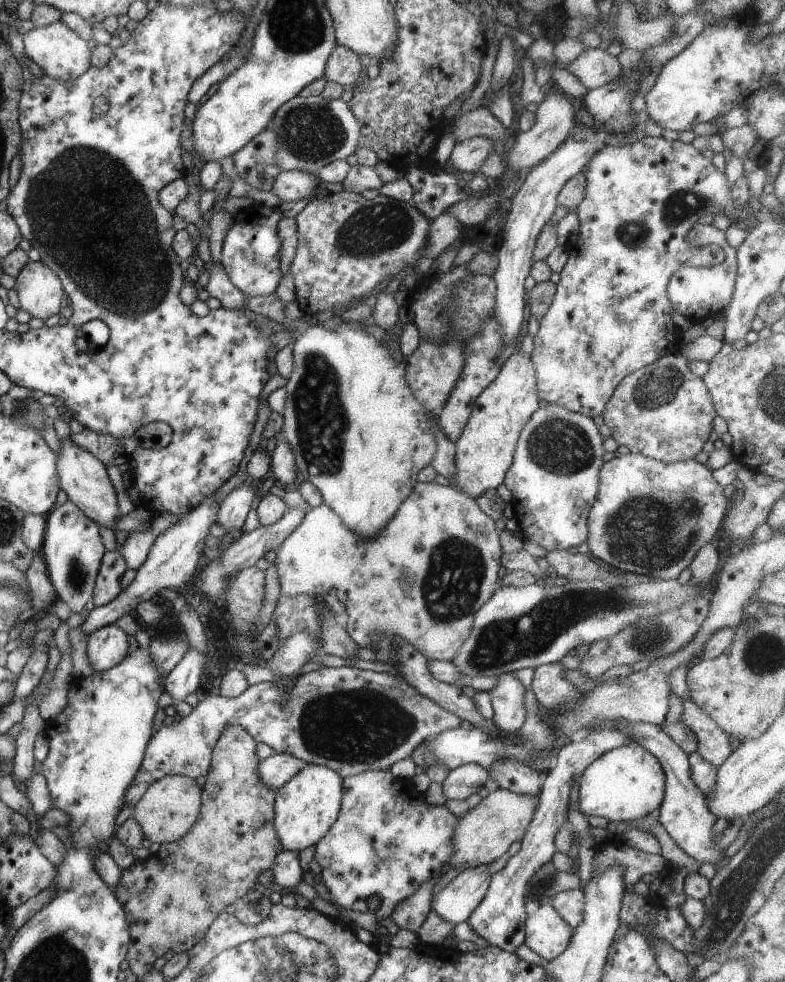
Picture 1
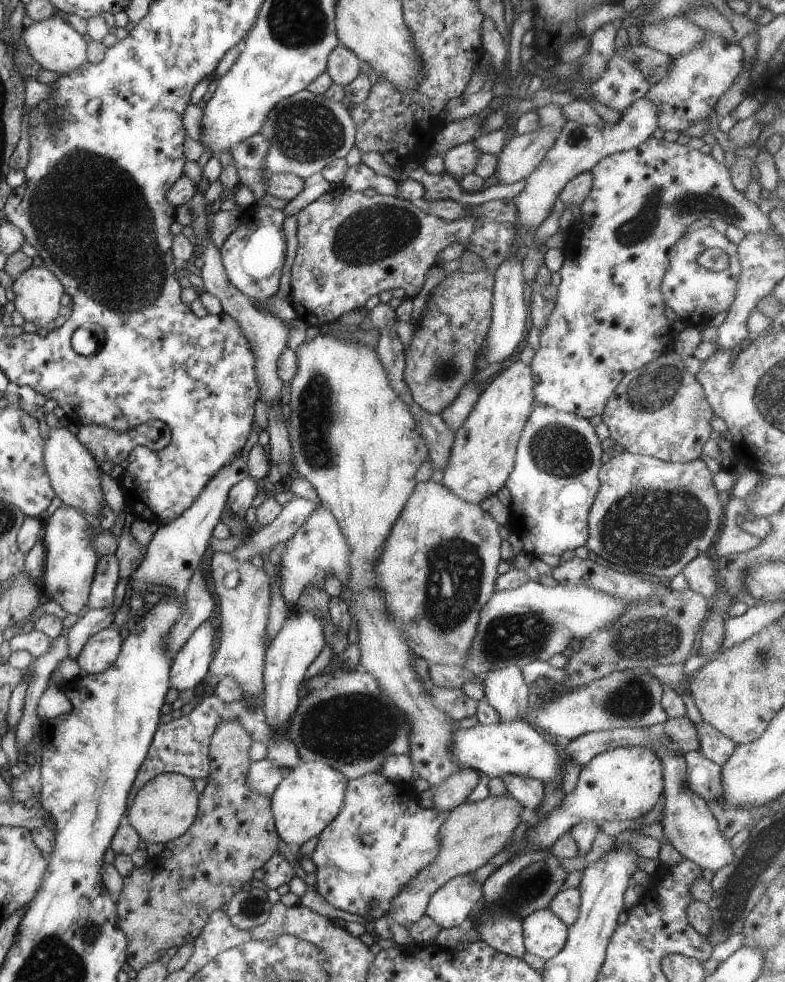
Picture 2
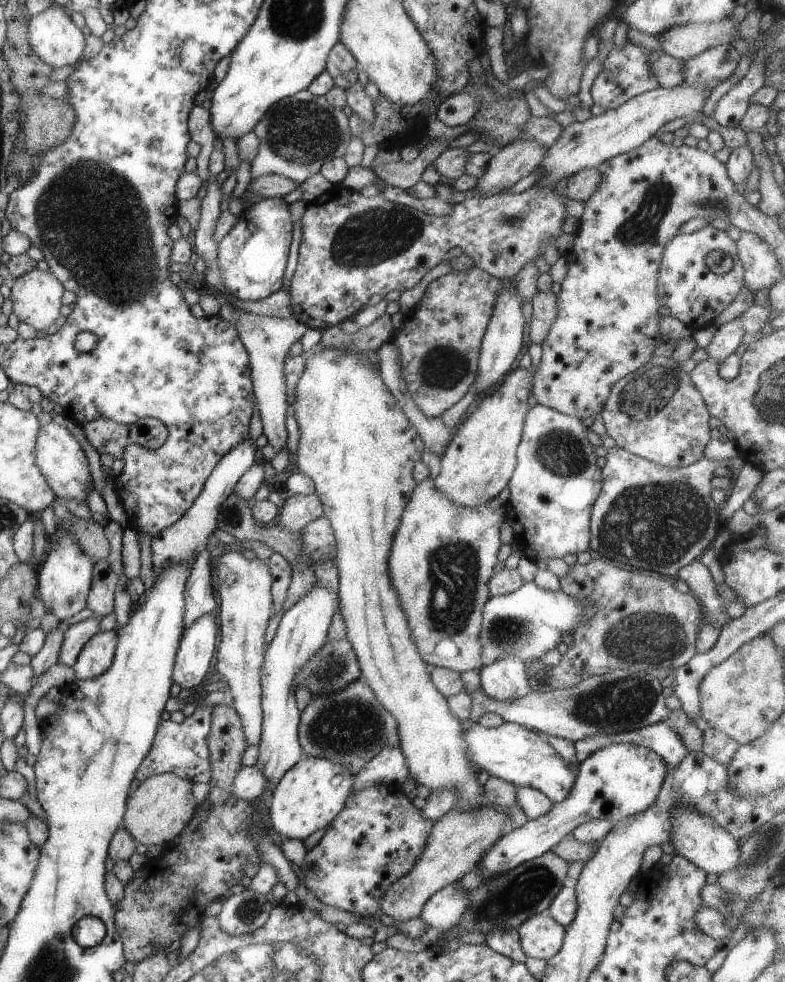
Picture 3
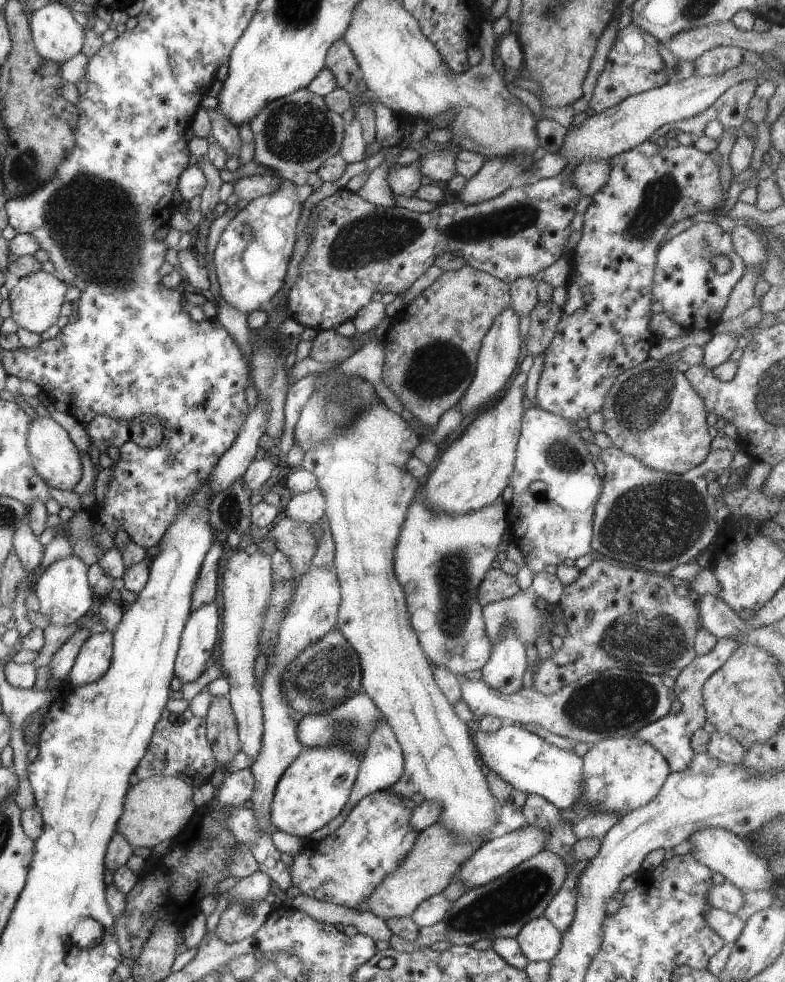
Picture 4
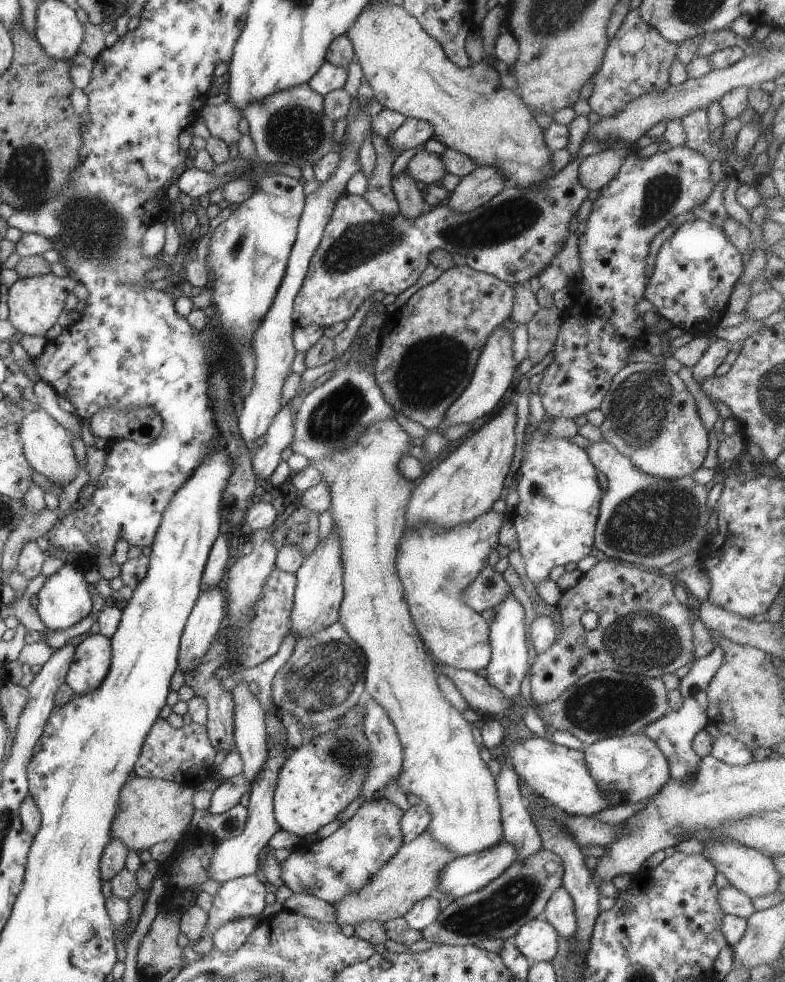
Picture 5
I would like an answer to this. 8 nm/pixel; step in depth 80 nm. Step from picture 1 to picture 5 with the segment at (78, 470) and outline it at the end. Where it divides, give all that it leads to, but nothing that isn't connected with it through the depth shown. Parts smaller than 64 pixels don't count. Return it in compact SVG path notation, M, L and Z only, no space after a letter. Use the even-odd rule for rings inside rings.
M39 407L31 412L25 410L19 423L18 435L24 457L33 471L43 474L50 483L59 483L63 488L75 478L78 462L71 448L70 434L44 409Z

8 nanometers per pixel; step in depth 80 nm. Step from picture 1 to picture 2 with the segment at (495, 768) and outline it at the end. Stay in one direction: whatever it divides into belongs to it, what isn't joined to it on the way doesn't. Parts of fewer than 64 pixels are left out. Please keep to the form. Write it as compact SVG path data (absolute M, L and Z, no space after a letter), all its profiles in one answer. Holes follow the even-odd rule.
M502 774L499 778L504 782L507 794L520 802L524 813L533 812L541 804L544 784L540 780L516 774Z

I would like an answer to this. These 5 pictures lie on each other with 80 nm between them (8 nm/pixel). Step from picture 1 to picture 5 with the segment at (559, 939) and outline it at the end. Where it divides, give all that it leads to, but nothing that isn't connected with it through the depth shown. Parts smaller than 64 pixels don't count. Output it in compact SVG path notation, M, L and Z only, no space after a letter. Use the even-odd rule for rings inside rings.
M542 916L528 920L511 937L518 951L533 963L547 961L557 952L558 932Z

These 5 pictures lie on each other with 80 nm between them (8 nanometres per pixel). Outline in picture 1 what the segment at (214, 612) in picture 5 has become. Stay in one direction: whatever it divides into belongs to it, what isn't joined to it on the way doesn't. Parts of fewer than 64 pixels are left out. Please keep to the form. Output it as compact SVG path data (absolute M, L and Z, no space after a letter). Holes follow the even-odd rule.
M188 647L181 660L170 670L162 680L162 688L171 696L174 703L183 701L185 696L195 692L200 686L201 674L205 672L203 654Z

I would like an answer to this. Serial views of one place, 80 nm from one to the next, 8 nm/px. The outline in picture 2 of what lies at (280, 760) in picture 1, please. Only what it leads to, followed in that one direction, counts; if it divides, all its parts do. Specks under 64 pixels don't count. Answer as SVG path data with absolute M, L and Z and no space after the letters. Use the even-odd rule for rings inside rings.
M269 759L253 761L247 769L246 782L252 791L269 797L288 770L278 767Z

